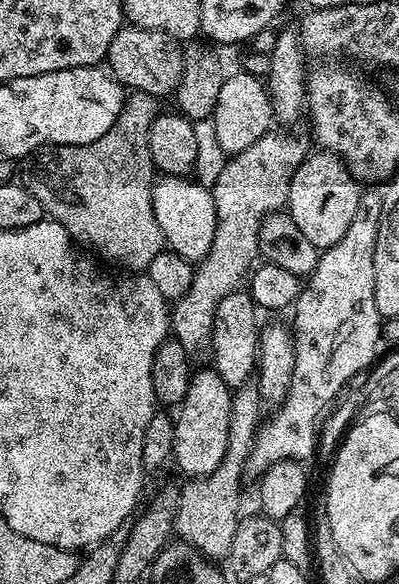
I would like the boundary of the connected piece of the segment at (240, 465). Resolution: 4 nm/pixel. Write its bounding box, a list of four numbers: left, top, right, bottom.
[174,385,264,561]

